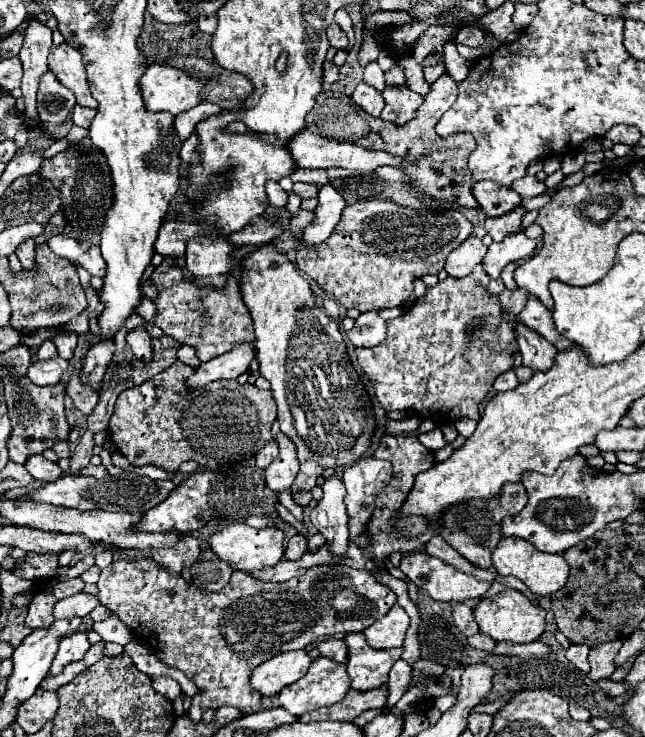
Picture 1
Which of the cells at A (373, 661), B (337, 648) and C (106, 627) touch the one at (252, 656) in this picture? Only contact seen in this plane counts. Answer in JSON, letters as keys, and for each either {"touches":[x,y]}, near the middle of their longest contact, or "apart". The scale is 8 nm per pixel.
{"A":{"touches":[352,632]},"B":{"touches":[330,637]},"C":{"touches":[124,623]}}

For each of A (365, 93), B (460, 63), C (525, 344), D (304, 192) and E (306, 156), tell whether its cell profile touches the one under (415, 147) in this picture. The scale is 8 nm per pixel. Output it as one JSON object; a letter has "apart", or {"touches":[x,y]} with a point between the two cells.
{"A":{"touches":[362,109]},"B":{"touches":[451,78]},"C":"apart","D":"apart","E":{"touches":[357,144]}}

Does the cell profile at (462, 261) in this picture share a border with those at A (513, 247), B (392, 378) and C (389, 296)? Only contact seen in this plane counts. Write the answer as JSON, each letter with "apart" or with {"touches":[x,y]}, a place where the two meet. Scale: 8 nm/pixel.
{"A":{"touches":[485,254]},"B":{"touches":[467,274]},"C":{"touches":[452,250]}}

